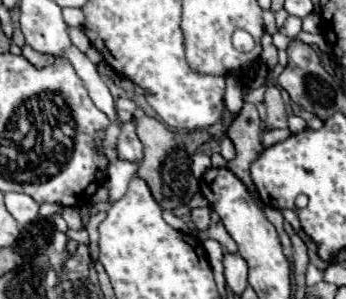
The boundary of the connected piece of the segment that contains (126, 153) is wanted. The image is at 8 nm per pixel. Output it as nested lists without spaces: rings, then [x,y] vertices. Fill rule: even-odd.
[[[132,119],[130,123],[122,123],[122,131],[116,141],[116,151],[118,159],[124,161],[140,163],[144,159],[144,145],[136,135],[136,119]]]

